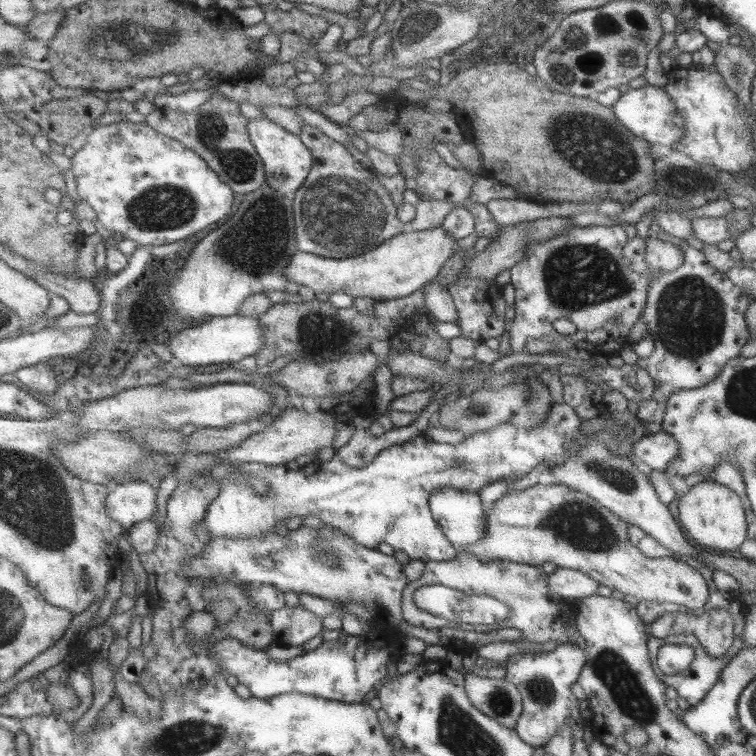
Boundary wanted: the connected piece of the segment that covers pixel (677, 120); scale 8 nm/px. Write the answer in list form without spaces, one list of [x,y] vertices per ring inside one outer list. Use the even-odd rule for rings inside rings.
[[[644,85],[643,87],[630,89],[612,104],[612,110],[620,123],[626,126],[630,133],[646,140],[653,145],[665,145],[672,147],[682,139],[685,132],[682,115],[676,111],[674,101],[664,91],[664,87]]]

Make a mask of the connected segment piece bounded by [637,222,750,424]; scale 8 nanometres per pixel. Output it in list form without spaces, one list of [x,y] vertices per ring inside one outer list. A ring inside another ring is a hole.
[[[656,222],[649,227],[649,236],[676,245],[684,254],[680,268],[655,277],[650,284],[644,309],[644,322],[646,322],[648,336],[654,340],[655,349],[650,356],[645,359],[639,358],[637,362],[650,373],[655,384],[654,394],[650,399],[640,403],[637,416],[645,423],[662,424],[670,395],[711,383],[730,359],[741,354],[742,347],[750,337],[750,331],[745,322],[745,312],[750,304],[750,298],[744,295],[726,274],[721,274],[716,268],[710,266],[701,249],[690,246],[685,240],[670,236]]]

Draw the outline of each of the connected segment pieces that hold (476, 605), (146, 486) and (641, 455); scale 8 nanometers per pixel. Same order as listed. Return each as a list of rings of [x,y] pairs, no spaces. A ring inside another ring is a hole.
[[[444,585],[418,588],[412,602],[422,610],[456,623],[492,626],[510,614],[510,605],[490,595],[467,595]]]
[[[144,480],[124,482],[109,496],[110,516],[128,531],[158,514],[158,488]]]
[[[666,431],[646,434],[632,441],[632,458],[643,468],[666,471],[670,460],[678,456],[678,441]]]

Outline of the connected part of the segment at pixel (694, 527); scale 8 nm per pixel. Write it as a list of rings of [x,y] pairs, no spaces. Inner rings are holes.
[[[698,481],[686,494],[681,494],[678,506],[680,526],[688,536],[703,546],[715,550],[739,550],[747,536],[747,518],[740,497],[726,485],[716,481]]]

